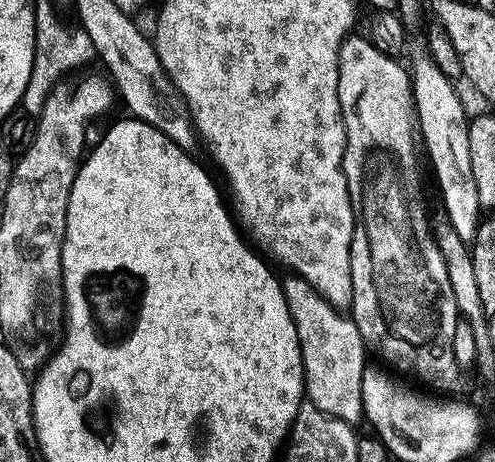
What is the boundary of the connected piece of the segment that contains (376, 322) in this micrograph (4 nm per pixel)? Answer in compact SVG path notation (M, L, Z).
M351 36L346 39L340 52L340 108L346 125L346 155L344 156L344 172L348 176L348 190L352 196L354 209L354 239L352 240L352 288L354 289L354 305L352 317L360 328L360 336L366 341L367 347L387 362L399 375L411 374L430 386L454 386L458 382L460 367L454 355L456 328L460 321L456 296L452 292L452 280L448 280L448 264L444 264L444 256L434 239L434 230L430 226L430 218L426 215L426 206L422 203L422 170L418 167L418 150L420 154L420 133L416 125L414 88L411 75L401 66L398 60L378 51L369 37Z

